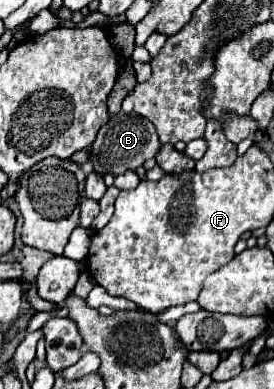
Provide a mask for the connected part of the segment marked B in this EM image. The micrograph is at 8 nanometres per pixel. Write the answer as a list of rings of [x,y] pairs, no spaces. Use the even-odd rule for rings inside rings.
[[[117,113],[117,115],[109,117],[109,121],[97,131],[97,137],[89,151],[89,161],[93,165],[93,171],[99,173],[101,177],[105,177],[105,175],[117,177],[129,169],[135,171],[147,159],[153,159],[157,155],[159,147],[161,147],[161,143],[157,139],[157,131],[155,131],[153,123],[143,119],[141,115]]]

